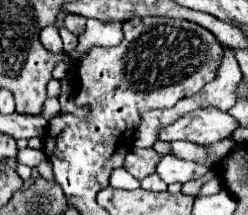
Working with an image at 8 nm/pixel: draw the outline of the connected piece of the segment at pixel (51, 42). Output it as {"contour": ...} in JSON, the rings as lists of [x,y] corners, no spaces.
{"contour":[[[47,26],[47,28],[41,30],[41,42],[53,54],[63,52],[63,42],[61,42],[61,36],[59,36],[59,32],[57,32],[55,26]]]}

